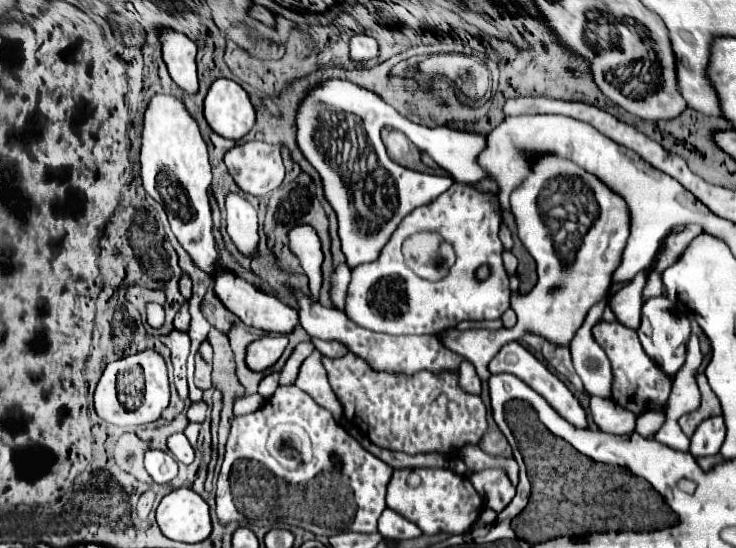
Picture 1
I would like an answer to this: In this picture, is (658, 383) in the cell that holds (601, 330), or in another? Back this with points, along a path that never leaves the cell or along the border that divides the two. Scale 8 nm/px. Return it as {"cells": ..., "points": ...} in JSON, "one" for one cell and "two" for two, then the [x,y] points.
{"cells":"one","points":[[647,376],[659,379]]}

